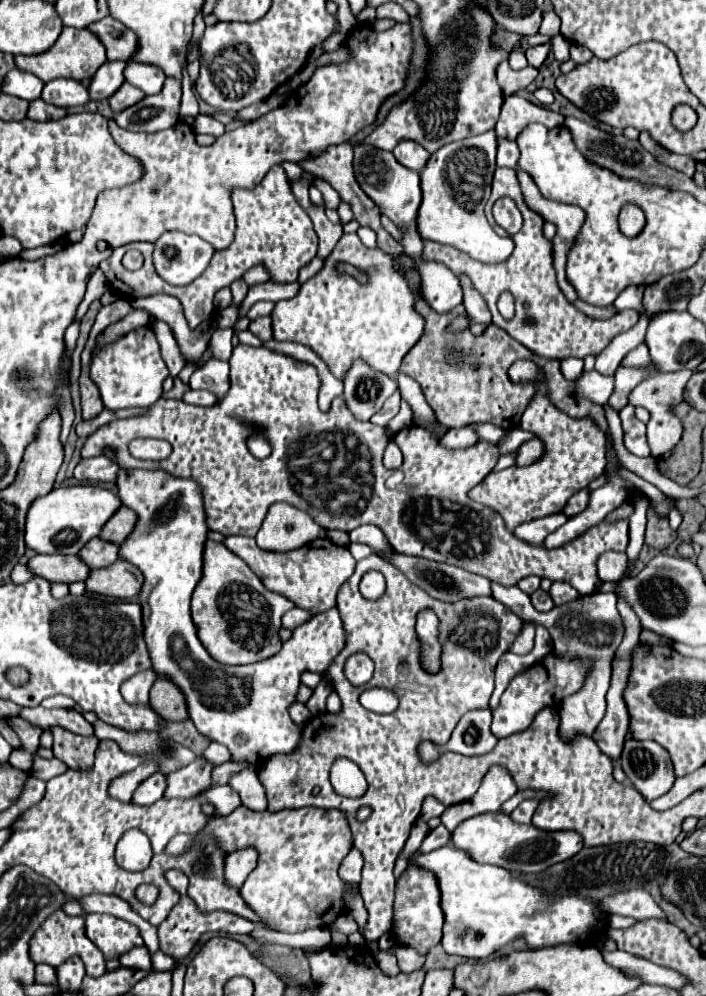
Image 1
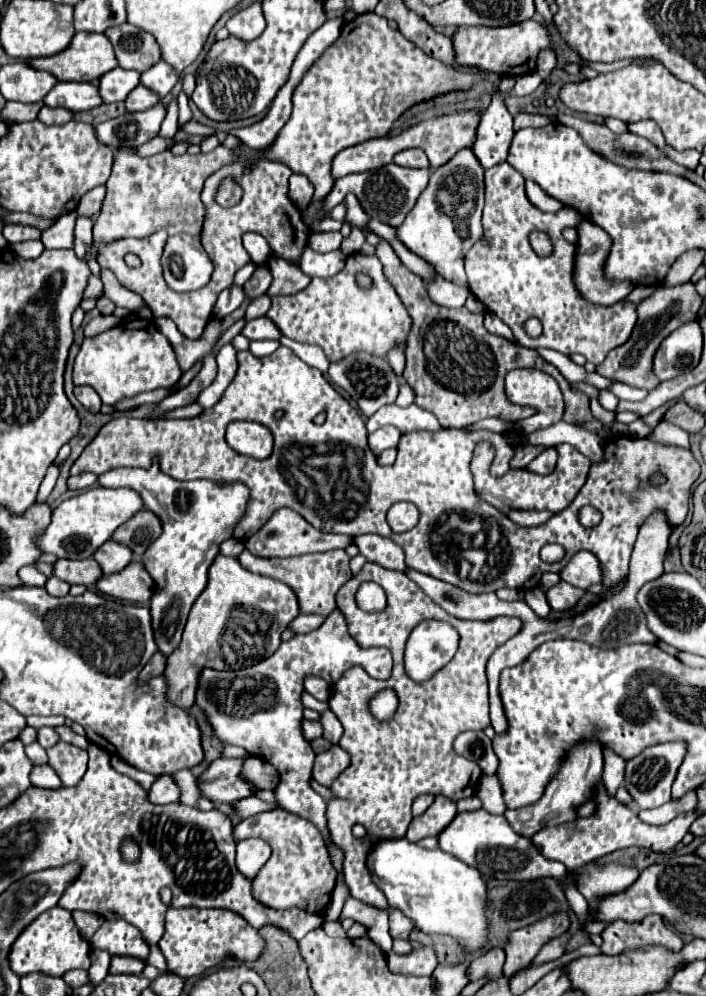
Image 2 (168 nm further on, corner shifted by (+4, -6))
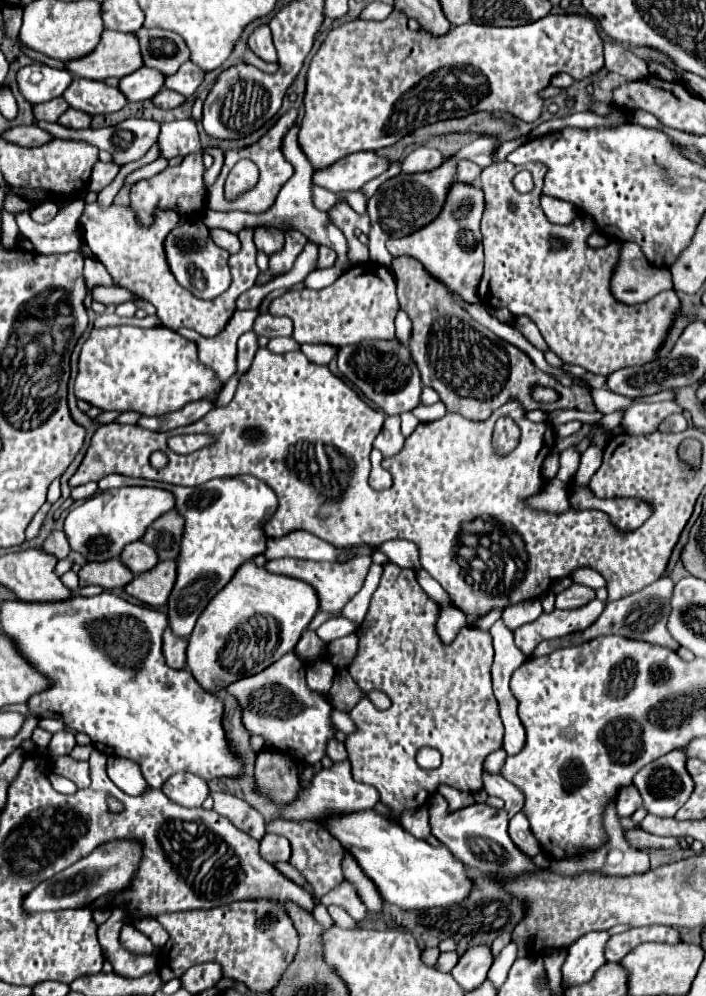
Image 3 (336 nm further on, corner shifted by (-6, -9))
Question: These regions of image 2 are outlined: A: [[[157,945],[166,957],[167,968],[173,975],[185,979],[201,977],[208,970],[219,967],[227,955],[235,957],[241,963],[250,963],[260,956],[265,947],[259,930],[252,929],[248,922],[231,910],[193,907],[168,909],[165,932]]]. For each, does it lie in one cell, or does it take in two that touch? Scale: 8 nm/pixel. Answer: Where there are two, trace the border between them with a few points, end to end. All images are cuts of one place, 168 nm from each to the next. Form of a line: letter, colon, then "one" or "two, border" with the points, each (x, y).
A: one

